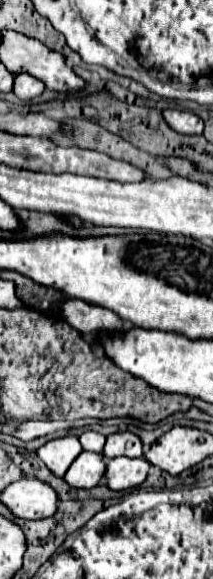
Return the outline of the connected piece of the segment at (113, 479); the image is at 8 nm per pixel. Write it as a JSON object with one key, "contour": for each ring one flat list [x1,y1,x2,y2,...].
{"contour":[[109,459,107,461,107,485,113,491,123,491,137,487,145,481,151,463,141,459]]}

